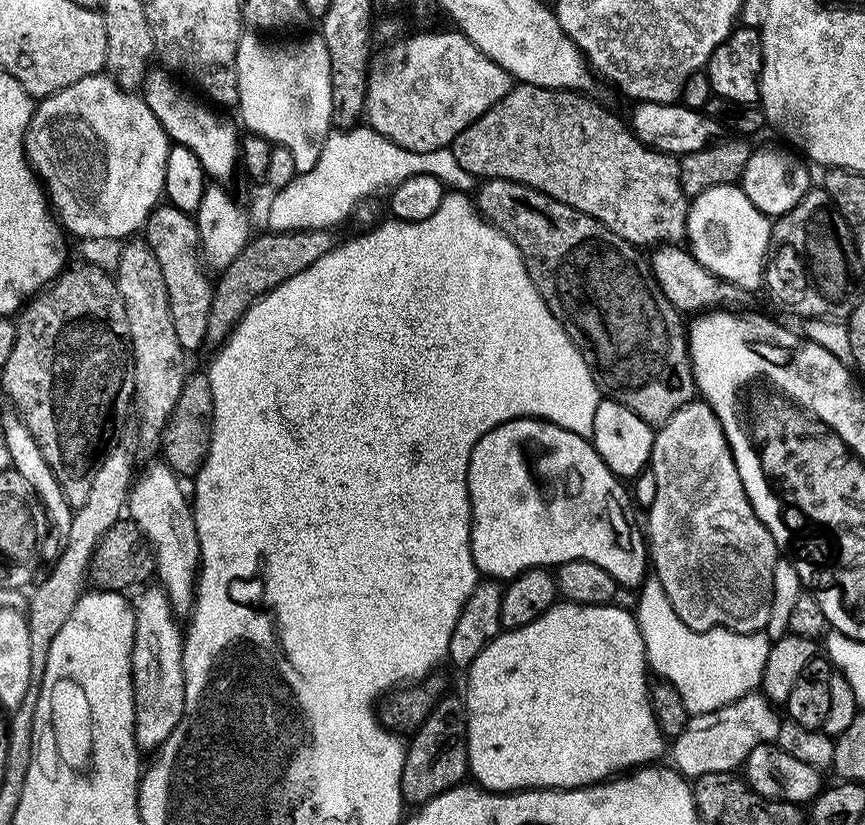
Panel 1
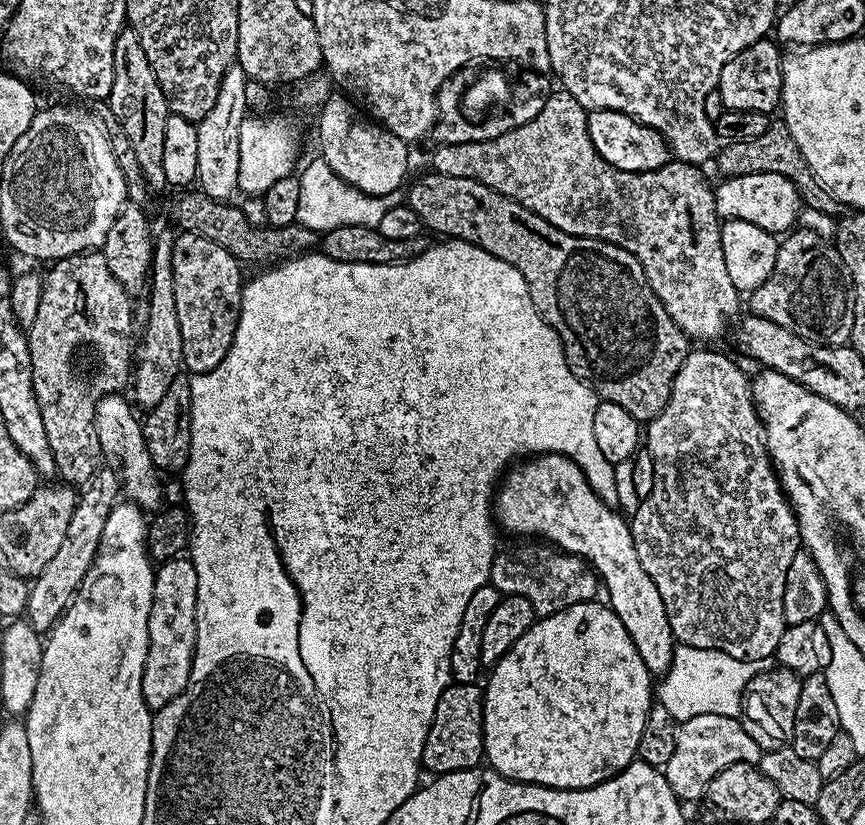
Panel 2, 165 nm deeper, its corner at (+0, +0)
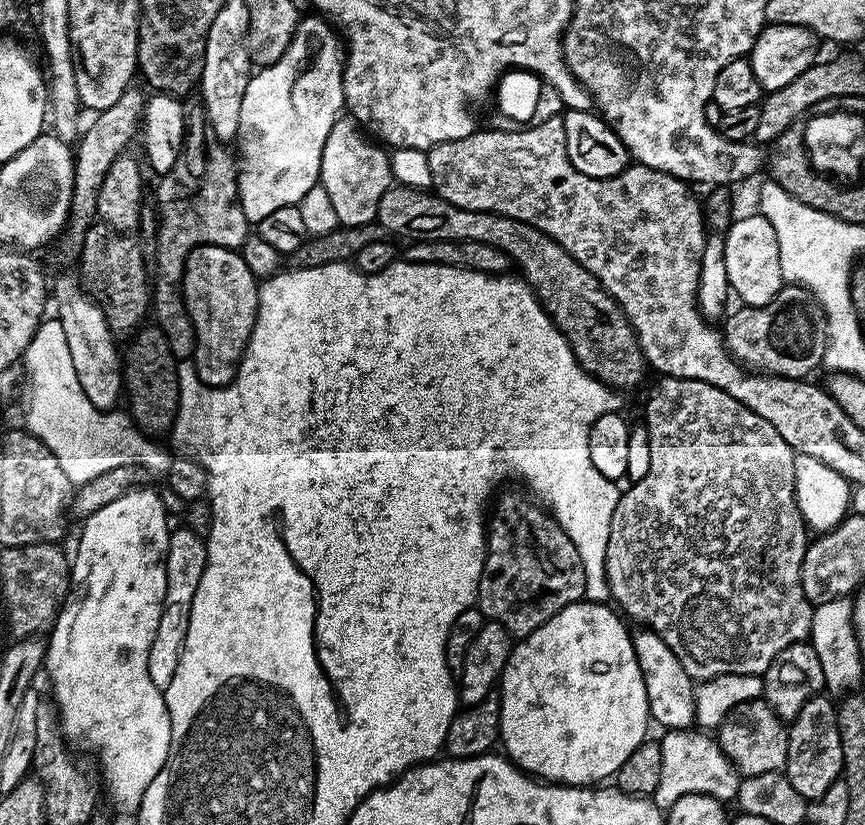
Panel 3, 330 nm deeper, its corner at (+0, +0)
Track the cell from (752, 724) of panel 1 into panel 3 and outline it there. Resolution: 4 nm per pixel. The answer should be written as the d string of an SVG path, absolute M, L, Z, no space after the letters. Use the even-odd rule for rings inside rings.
M668 730L659 737L660 749L662 750L662 774L654 793L654 799L661 806L670 806L678 802L686 794L706 794L715 796L717 800L727 801L727 796L734 792L734 780L732 784L732 772L734 764L727 752L720 747L719 739L710 737L700 730Z

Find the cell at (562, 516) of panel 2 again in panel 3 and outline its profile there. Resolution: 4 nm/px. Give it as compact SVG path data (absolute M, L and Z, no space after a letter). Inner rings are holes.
M640 630L632 636L632 645L638 658L638 666L644 675L648 711L651 719L656 720L668 730L688 730L693 727L696 718L696 693L694 680L683 669L683 662L674 650L658 633Z

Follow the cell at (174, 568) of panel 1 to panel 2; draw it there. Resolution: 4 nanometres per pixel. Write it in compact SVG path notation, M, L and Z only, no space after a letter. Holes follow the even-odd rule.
M112 393L104 396L96 404L95 430L98 433L100 453L107 461L117 464L123 497L141 511L154 512L161 507L159 504L162 500L158 484L159 475L153 466L149 451L146 450L143 423L138 416L134 416L133 405L122 397L119 393Z

